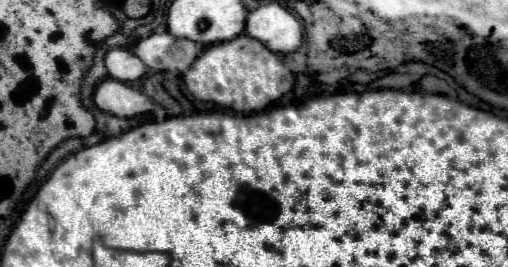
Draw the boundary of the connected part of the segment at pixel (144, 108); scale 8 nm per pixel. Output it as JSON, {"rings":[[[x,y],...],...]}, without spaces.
{"rings":[[[112,77],[104,79],[94,93],[94,103],[98,109],[112,113],[116,117],[134,117],[152,111],[152,101],[144,93],[128,87]]]}

